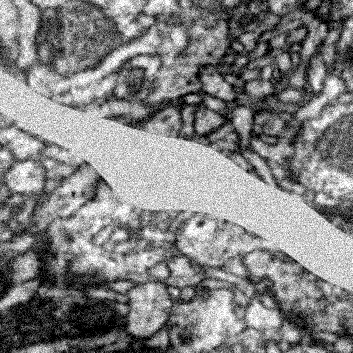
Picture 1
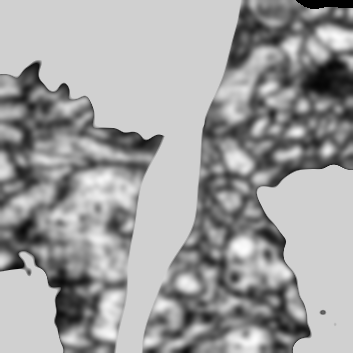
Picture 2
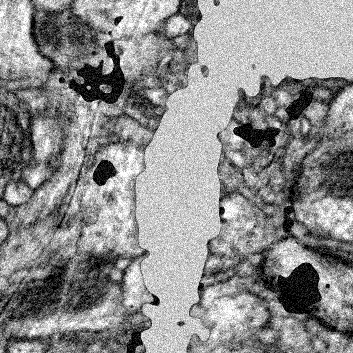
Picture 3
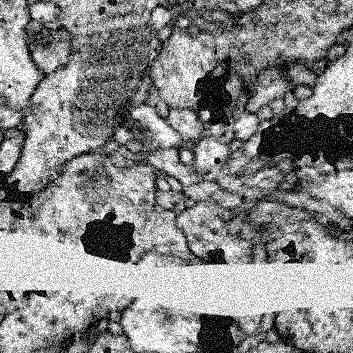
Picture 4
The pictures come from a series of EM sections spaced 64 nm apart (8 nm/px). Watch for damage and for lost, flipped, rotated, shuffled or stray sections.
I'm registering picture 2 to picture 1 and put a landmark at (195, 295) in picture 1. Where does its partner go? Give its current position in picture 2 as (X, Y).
(219, 326)

